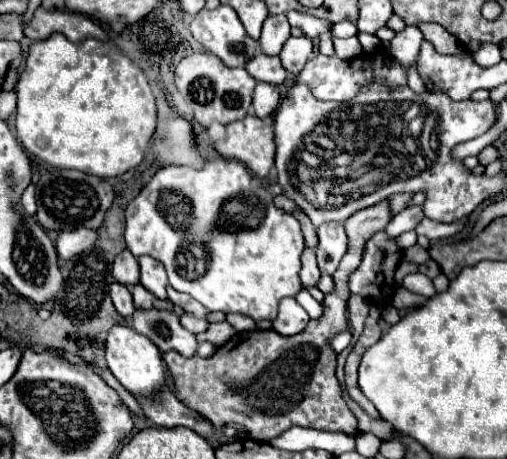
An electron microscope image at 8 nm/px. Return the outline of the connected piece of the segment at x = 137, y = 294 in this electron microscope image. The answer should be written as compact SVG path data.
M142 284L132 286L132 296L134 296L134 306L136 308L162 308L162 310L172 310L178 316L182 314L182 308L172 304L170 300L160 300L154 294L150 294Z

